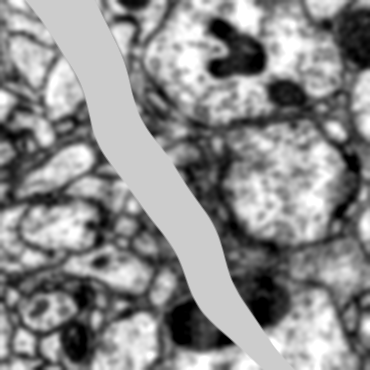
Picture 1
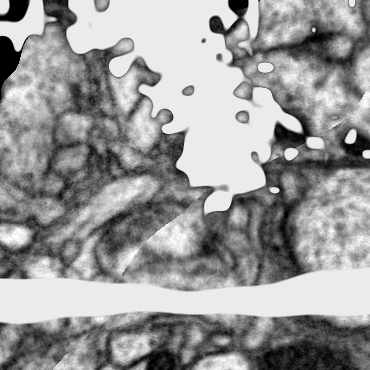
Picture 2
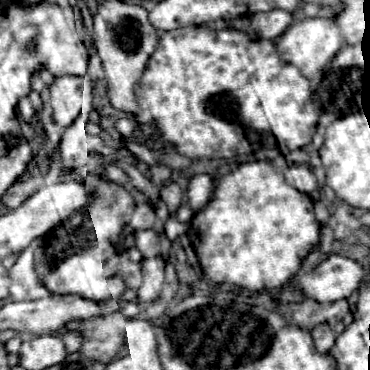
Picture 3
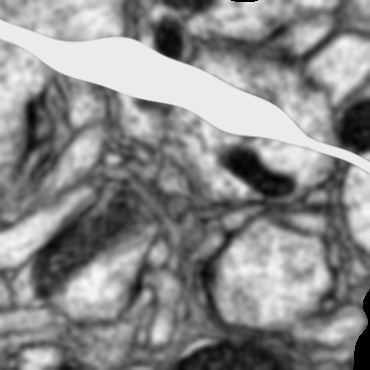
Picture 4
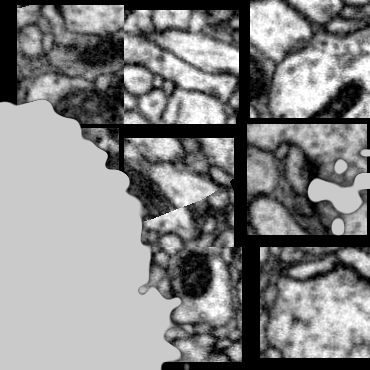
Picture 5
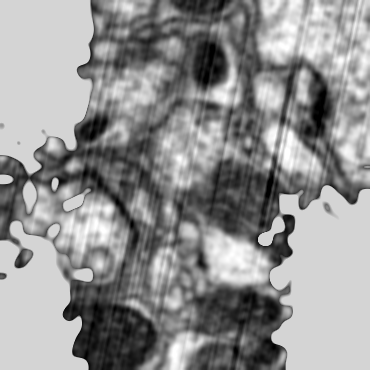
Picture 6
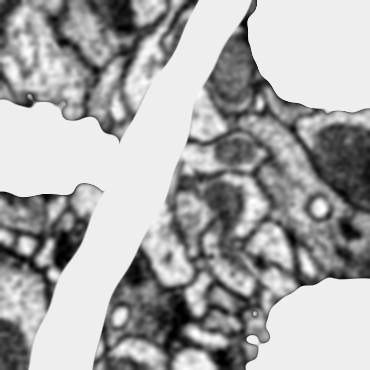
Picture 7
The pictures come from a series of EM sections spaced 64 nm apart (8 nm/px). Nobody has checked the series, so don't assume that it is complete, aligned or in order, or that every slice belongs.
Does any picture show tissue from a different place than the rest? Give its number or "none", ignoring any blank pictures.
7

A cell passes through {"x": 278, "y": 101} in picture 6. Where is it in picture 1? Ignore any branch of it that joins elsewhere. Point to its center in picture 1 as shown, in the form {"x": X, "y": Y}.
{"x": 30, "y": 60}

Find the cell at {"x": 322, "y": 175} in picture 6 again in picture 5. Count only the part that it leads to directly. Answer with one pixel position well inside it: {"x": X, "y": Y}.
{"x": 272, "y": 223}

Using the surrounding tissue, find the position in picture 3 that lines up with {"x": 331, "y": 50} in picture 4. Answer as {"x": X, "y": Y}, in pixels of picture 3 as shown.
{"x": 296, "y": 35}

